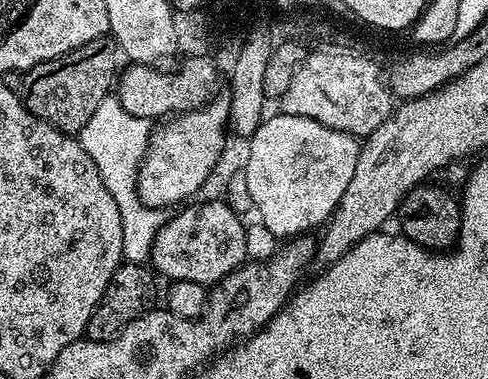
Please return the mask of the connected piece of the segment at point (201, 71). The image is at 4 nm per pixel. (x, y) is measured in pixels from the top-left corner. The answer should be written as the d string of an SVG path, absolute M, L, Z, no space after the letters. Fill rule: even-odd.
M192 56L183 62L182 71L174 71L171 75L166 71L158 71L162 69L149 63L131 62L130 68L127 71L125 68L120 75L120 98L124 109L134 117L158 121L171 113L185 113L199 104L210 102L215 94L214 63L211 59L207 56Z

